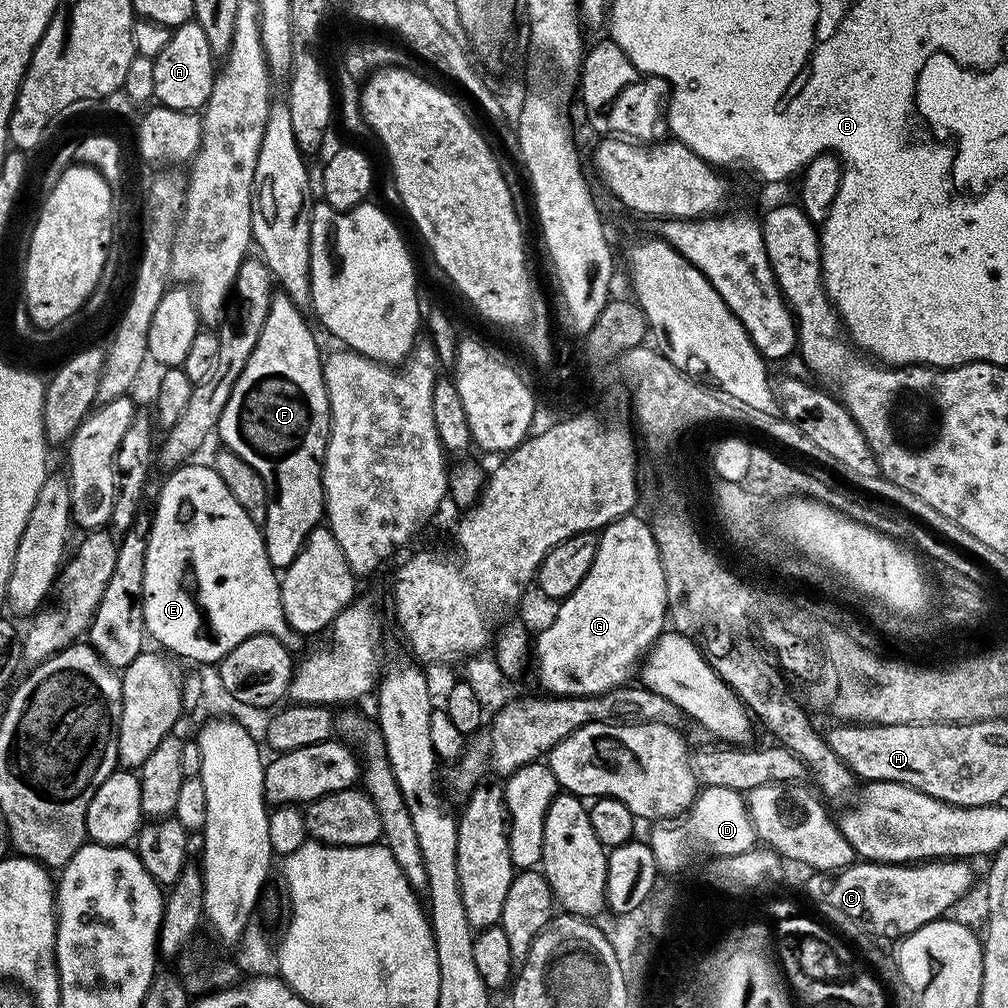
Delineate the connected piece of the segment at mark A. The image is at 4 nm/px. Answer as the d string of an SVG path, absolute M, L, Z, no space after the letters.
M191 20L180 25L169 36L170 40L155 55L152 63L155 101L166 105L168 109L199 111L208 103L216 73L216 64L206 34L195 20Z

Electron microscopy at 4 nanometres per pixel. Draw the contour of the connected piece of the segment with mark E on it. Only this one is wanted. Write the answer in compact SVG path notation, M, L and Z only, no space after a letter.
M189 462L184 467L175 469L169 475L172 477L160 488L160 497L156 500L156 512L151 513L152 529L148 532L144 578L145 629L147 635L151 639L153 636L161 644L161 646L159 645L161 649L169 648L169 650L164 650L171 653L173 657L185 656L186 659L197 660L200 664L215 665L223 656L230 654L230 650L234 650L234 646L238 646L238 642L257 634L267 634L278 638L288 649L296 650L302 640L298 633L287 624L286 614L283 612L282 598L280 597L281 577L278 575L277 569L272 567L270 558L266 554L261 525L255 524L250 518L250 514L246 514L246 510L242 510L242 506L238 506L234 494L230 494L230 490L226 490L226 482L222 482L222 478L218 478L215 467L208 465L207 468L204 464L196 463Z

